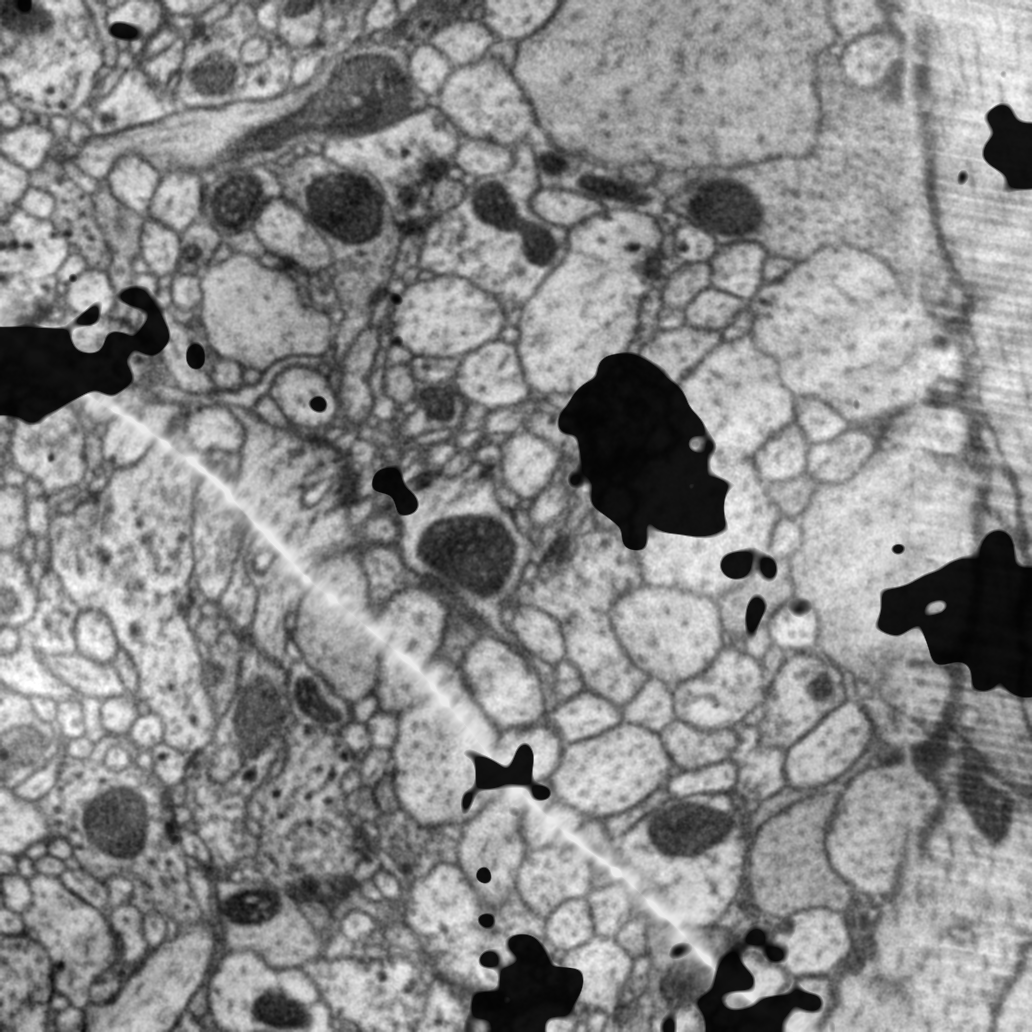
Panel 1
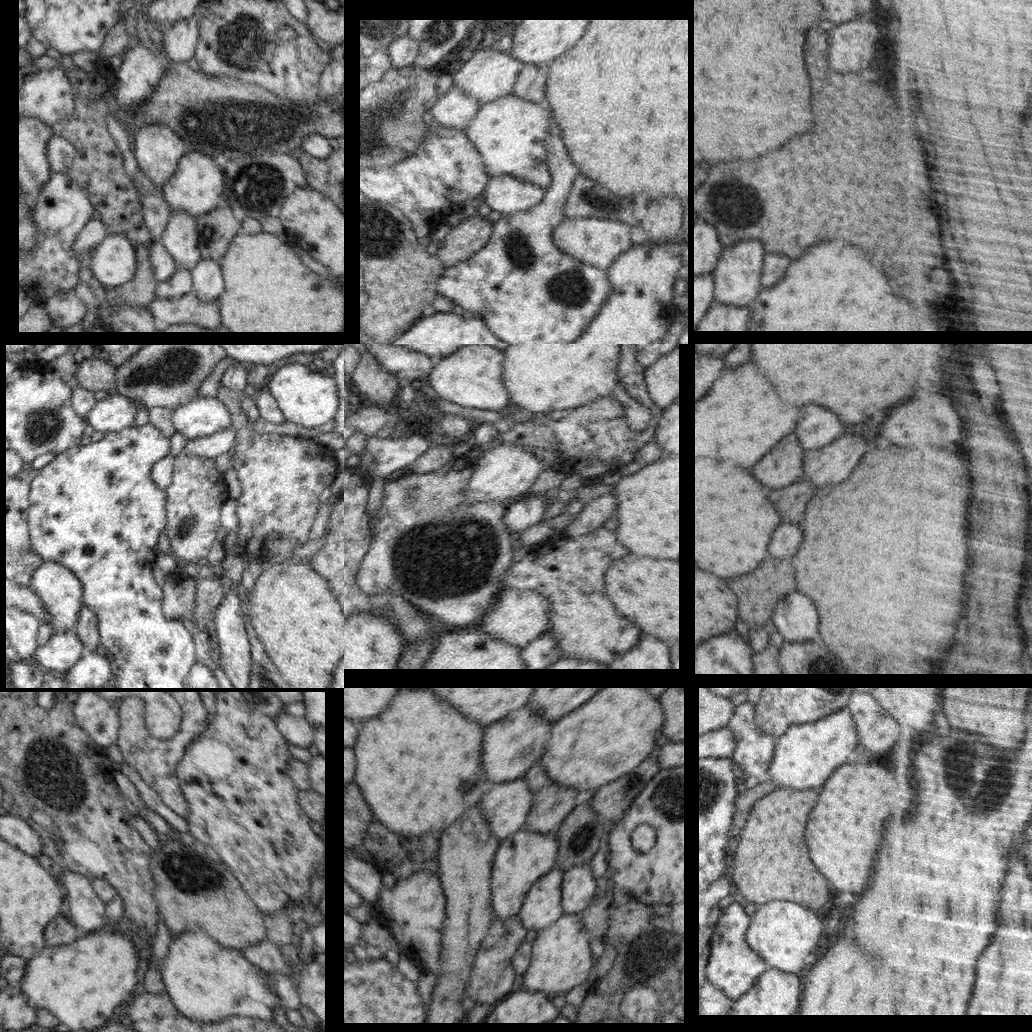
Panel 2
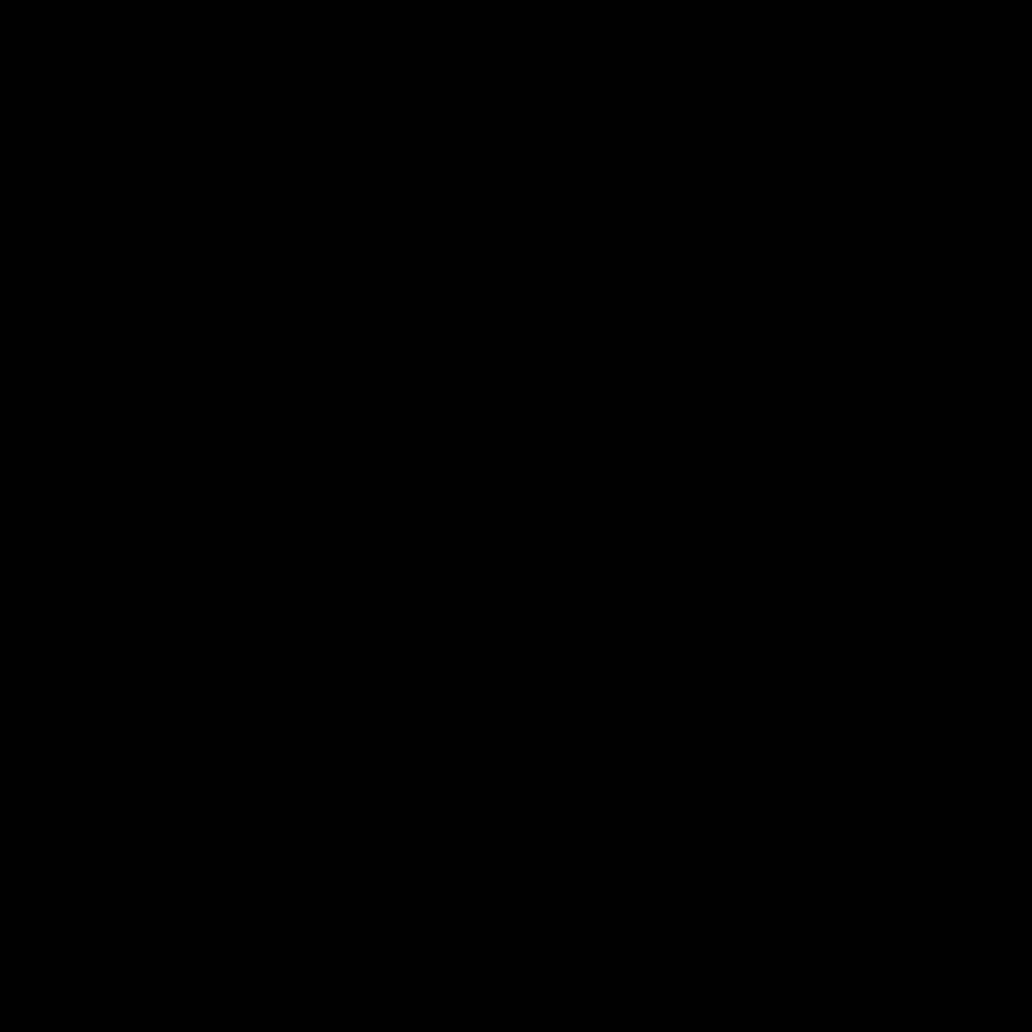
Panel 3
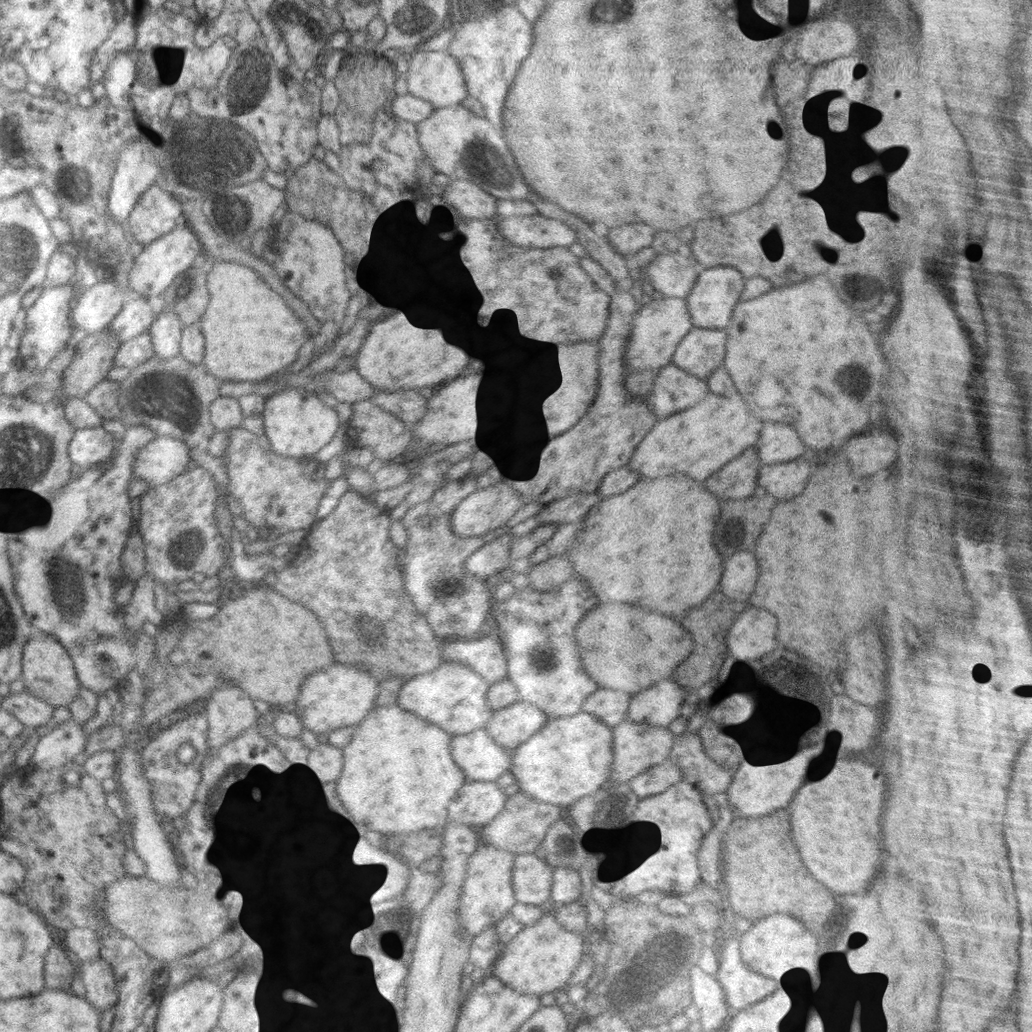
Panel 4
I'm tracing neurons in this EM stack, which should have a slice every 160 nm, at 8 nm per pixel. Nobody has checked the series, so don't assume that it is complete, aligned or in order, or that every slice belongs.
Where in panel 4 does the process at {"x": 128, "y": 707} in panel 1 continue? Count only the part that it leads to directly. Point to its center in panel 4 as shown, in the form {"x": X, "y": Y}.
{"x": 31, "y": 713}

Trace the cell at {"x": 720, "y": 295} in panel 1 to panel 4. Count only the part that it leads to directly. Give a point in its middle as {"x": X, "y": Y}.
{"x": 703, "y": 350}

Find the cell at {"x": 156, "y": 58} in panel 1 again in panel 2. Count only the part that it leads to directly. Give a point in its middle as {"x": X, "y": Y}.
{"x": 180, "y": 43}

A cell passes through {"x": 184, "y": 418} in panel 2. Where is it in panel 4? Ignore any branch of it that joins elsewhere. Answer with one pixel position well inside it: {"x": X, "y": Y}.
{"x": 161, "y": 461}

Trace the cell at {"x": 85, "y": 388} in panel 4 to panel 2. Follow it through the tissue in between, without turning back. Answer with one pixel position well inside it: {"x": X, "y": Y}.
{"x": 141, "y": 290}

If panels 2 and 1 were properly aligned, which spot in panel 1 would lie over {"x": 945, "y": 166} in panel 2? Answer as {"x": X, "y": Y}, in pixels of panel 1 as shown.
{"x": 950, "y": 186}

